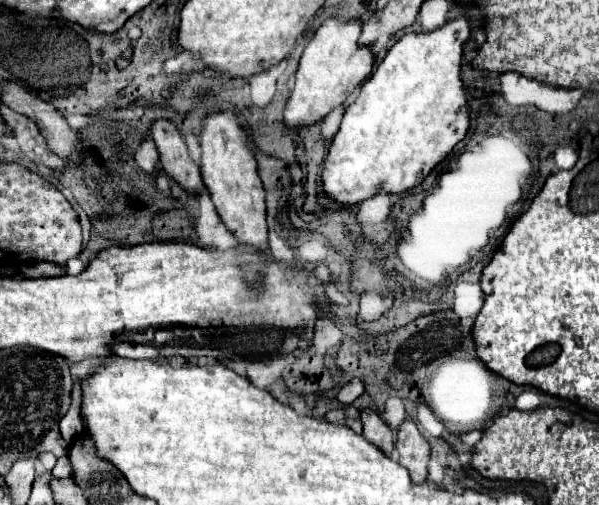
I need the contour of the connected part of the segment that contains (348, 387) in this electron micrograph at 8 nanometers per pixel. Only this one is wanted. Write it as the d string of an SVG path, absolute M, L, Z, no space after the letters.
M352 378L352 380L350 380L348 384L344 384L342 390L338 392L338 400L340 400L342 404L352 404L364 390L366 390L366 388L364 388L364 382L362 382L360 378Z

